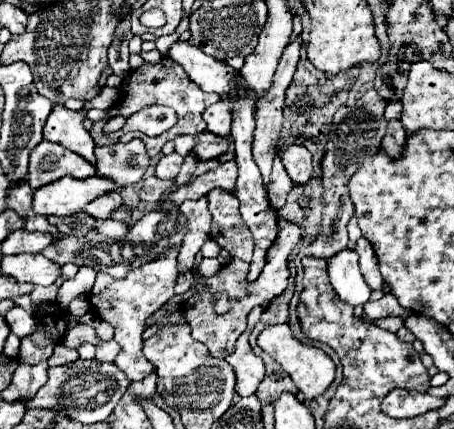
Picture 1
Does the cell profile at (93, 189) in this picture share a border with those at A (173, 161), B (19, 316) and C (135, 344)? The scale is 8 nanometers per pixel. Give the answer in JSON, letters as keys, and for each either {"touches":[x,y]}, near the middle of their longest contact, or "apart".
{"A":"apart","B":"apart","C":"apart"}

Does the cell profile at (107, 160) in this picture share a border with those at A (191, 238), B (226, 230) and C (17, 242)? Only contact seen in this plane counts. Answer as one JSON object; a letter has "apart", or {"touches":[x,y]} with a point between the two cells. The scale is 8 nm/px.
{"A":"apart","B":"apart","C":"apart"}

